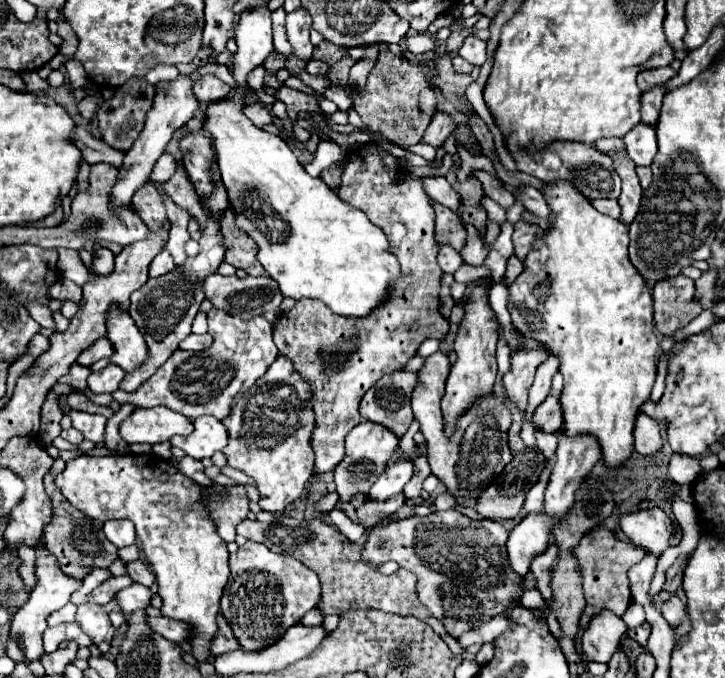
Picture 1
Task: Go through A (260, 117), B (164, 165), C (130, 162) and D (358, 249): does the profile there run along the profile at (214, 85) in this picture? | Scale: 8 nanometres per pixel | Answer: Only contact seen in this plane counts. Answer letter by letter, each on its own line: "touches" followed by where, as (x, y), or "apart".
A: apart
B: apart
C: touches (193, 93)
D: touches (216, 101)

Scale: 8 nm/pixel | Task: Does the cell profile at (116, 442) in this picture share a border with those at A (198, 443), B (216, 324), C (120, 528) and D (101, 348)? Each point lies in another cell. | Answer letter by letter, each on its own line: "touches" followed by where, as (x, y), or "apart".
A: apart
B: touches (129, 403)
C: apart
D: apart

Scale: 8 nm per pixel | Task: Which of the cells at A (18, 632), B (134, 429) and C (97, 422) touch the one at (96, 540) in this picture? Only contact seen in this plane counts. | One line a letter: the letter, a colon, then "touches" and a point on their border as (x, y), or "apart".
A: touches (58, 562)
B: apart
C: apart

